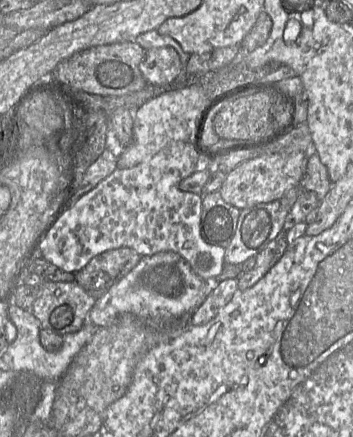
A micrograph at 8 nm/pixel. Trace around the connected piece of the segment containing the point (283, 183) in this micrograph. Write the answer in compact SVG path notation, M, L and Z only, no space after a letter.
M302 151L264 154L242 162L226 176L219 192L223 199L238 209L281 199L300 184L306 169L307 155Z

